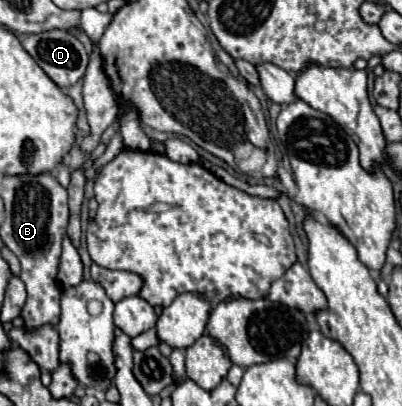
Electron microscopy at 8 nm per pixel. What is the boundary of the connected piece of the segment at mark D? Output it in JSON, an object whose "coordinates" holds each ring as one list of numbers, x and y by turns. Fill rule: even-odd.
{"coordinates":[[54,29,28,35,22,45,40,69,62,89,72,87,86,73,88,53,78,37,68,31]]}

